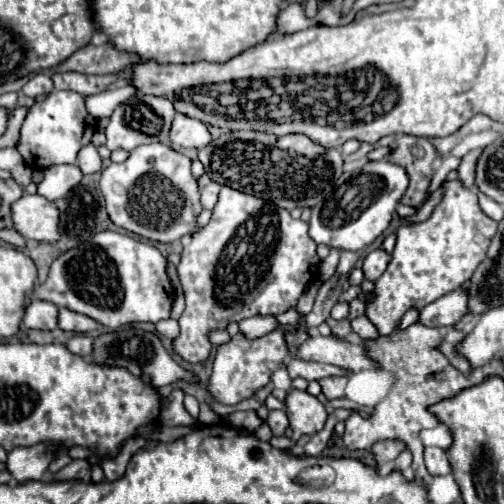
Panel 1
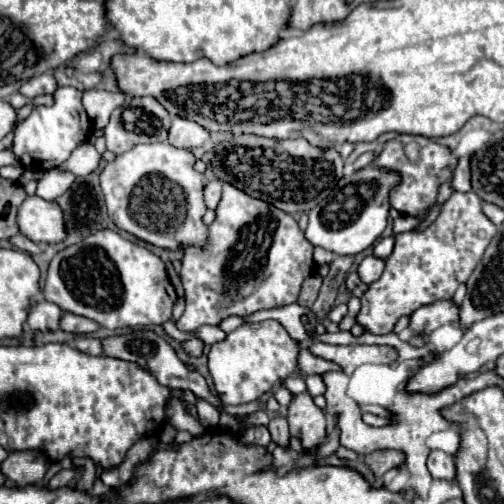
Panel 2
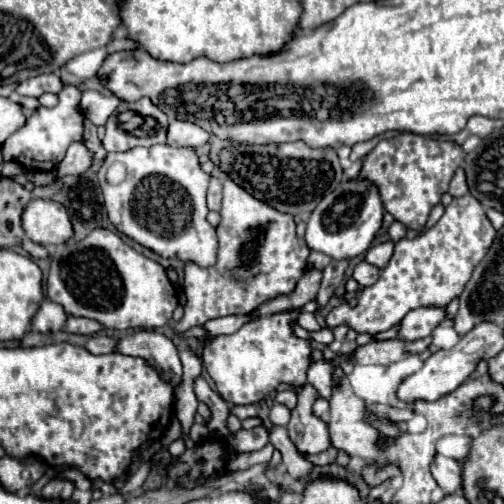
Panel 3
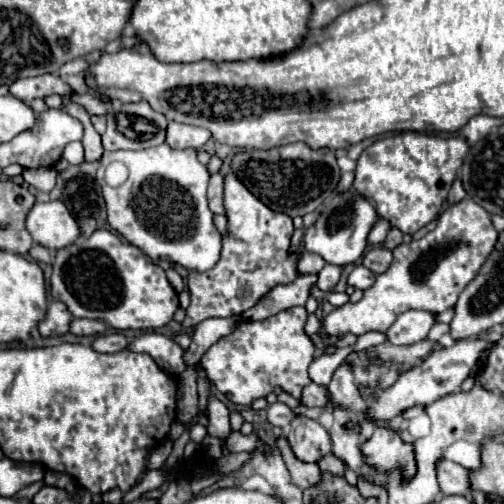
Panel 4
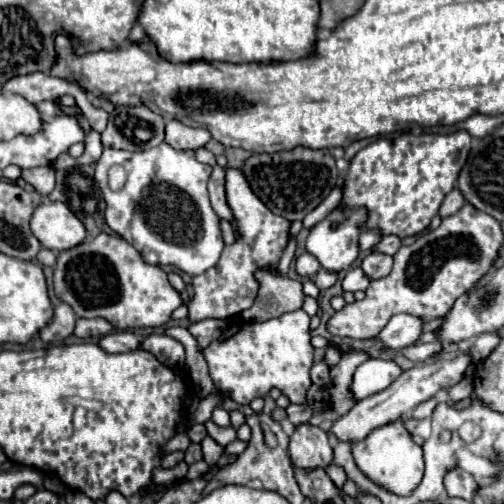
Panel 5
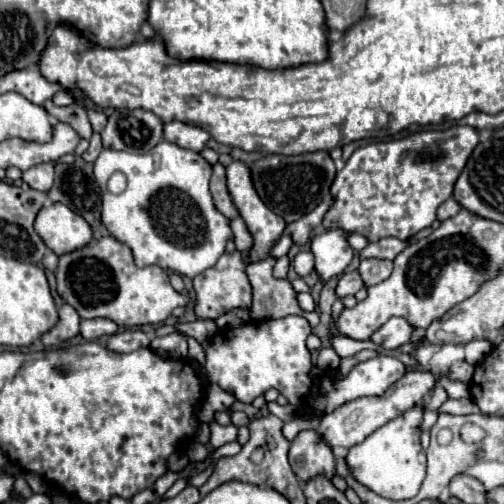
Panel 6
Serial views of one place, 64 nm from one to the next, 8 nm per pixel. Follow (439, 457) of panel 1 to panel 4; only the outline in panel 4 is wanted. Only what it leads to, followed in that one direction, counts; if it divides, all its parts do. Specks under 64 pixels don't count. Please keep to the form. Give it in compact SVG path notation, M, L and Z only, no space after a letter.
M440 460L438 464L440 490L448 496L468 496L470 494L470 472L456 462Z

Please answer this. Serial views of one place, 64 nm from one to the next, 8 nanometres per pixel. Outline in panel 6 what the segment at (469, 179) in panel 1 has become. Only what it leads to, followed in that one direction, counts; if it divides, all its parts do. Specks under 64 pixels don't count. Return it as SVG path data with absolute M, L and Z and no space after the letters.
M450 198L450 200L446 200L440 208L438 208L438 220L442 222L442 220L446 220L446 218L450 218L450 216L456 216L460 212L460 204L454 200L454 198Z

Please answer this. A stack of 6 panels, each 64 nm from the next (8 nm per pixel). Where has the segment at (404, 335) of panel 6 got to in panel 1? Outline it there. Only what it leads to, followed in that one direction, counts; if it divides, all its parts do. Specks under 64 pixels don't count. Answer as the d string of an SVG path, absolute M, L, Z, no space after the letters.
M454 290L440 300L424 306L420 310L418 322L428 324L428 328L442 328L456 324L466 314L466 294L462 290Z

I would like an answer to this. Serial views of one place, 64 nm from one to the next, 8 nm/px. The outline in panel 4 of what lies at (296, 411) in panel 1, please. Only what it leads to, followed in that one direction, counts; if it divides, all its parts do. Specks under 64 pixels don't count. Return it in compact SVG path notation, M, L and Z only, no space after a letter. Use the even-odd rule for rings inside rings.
M308 384L302 392L302 404L328 404L328 390L318 384ZM294 416L290 426L292 430L286 438L300 462L318 462L332 452L330 434L316 420Z

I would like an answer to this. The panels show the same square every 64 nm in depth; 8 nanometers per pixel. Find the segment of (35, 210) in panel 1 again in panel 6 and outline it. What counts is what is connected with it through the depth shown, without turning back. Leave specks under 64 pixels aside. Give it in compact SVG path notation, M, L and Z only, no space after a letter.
M46 204L38 212L34 228L44 244L58 256L84 248L84 244L90 244L94 238L90 224L64 204Z

